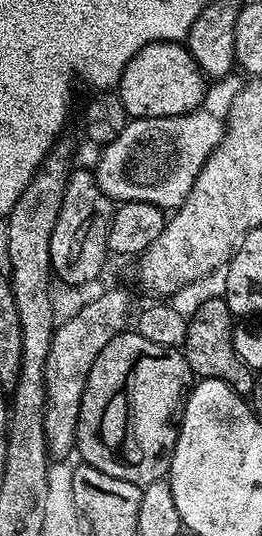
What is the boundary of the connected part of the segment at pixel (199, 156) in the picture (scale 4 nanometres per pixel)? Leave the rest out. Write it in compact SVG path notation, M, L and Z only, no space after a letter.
M207 111L128 119L125 130L113 142L102 145L103 153L93 165L99 188L113 202L149 202L164 210L181 207L209 154L223 137L224 121Z

